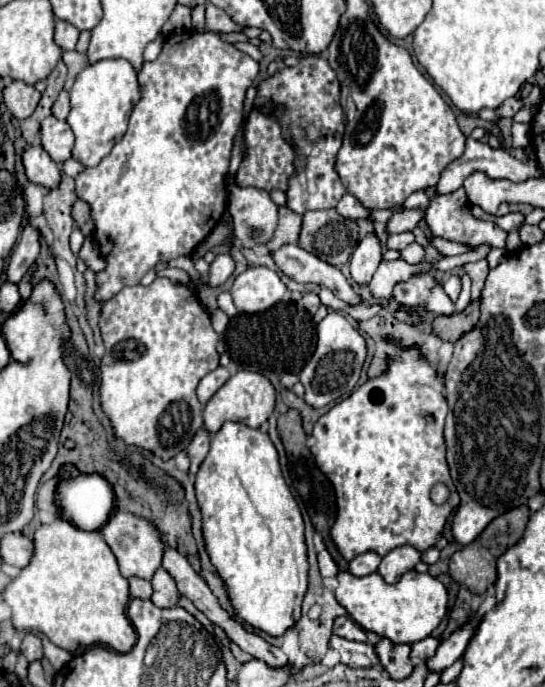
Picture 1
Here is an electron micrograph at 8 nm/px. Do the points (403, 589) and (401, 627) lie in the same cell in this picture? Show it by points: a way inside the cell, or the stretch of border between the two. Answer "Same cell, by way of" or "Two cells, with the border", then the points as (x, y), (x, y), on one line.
Same cell, by way of (414, 610)

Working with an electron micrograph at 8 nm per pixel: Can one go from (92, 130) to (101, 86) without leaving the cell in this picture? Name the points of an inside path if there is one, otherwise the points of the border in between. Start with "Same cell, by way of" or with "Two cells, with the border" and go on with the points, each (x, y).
Same cell, by way of (92, 108)

